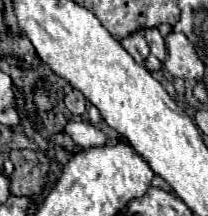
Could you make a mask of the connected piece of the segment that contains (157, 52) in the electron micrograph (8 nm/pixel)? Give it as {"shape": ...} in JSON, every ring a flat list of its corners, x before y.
{"shape":[[145,29,145,39,149,43,149,49,151,53,159,59,159,61,165,61,165,43,163,43,163,37,157,29]]}

